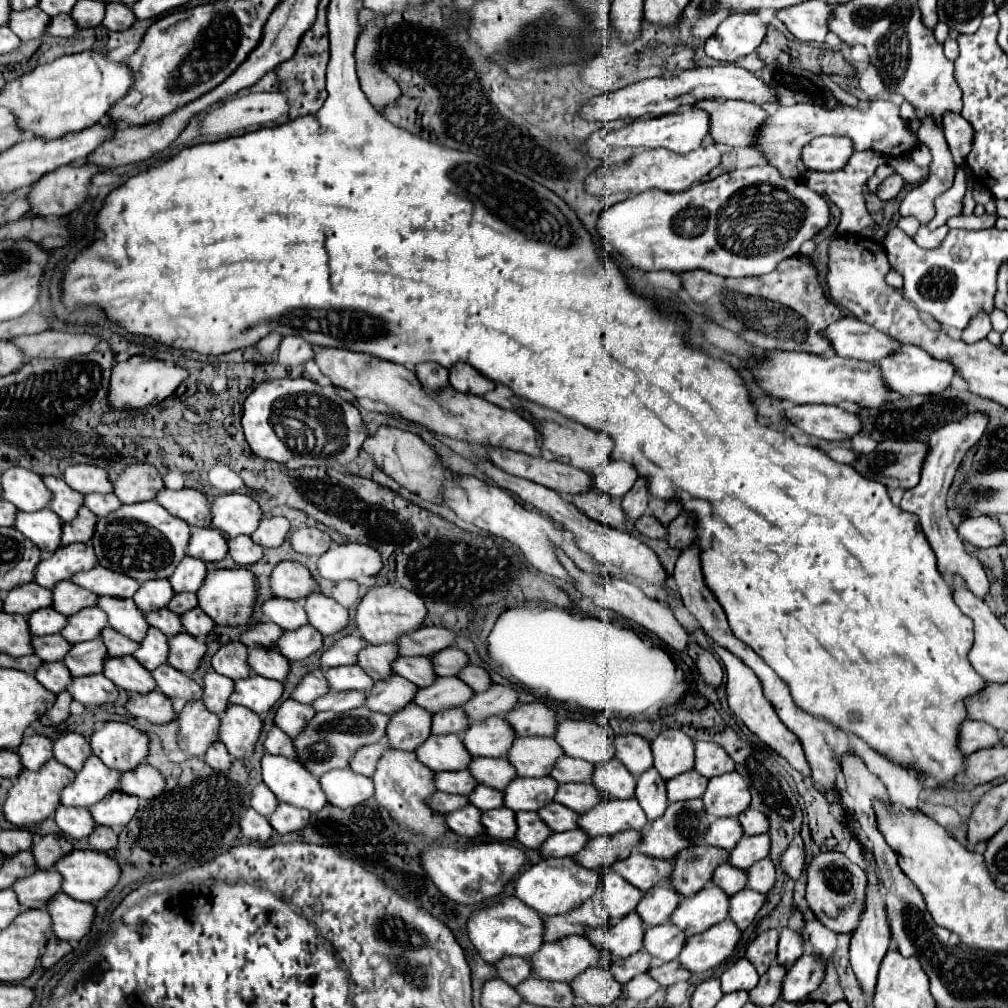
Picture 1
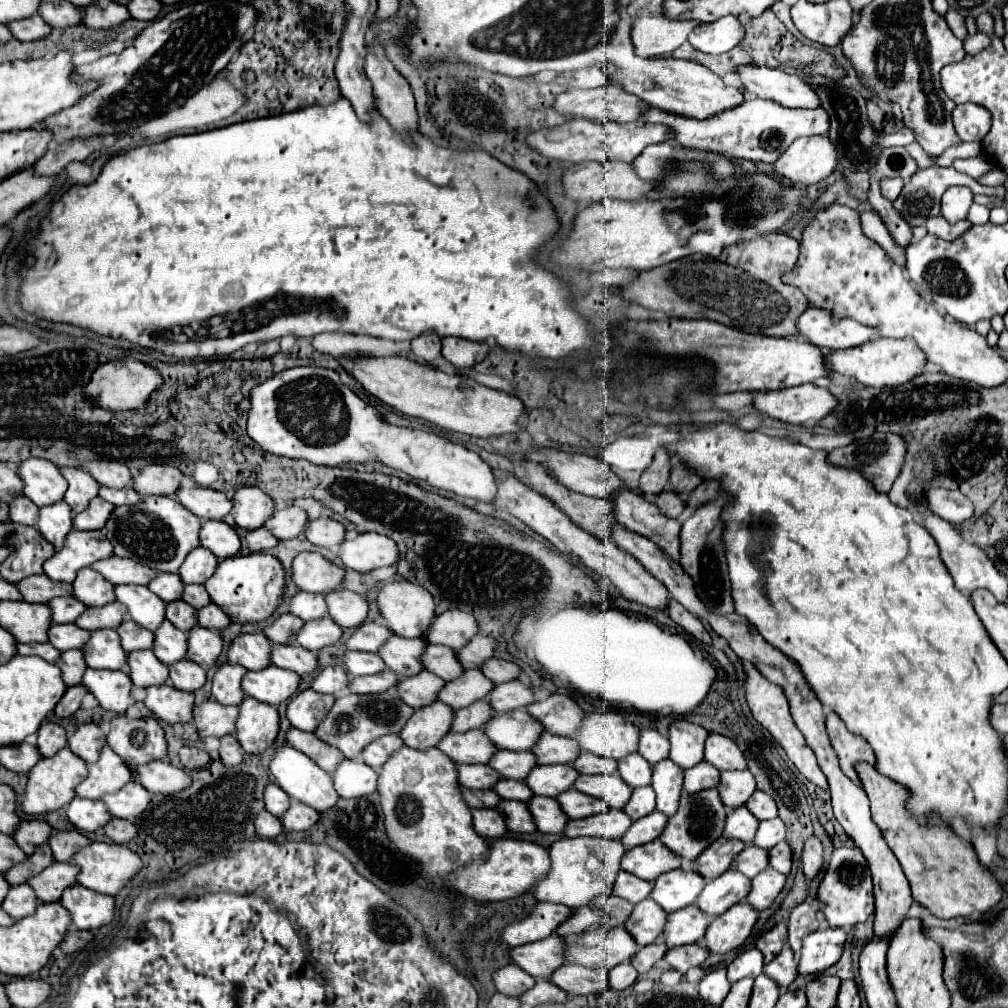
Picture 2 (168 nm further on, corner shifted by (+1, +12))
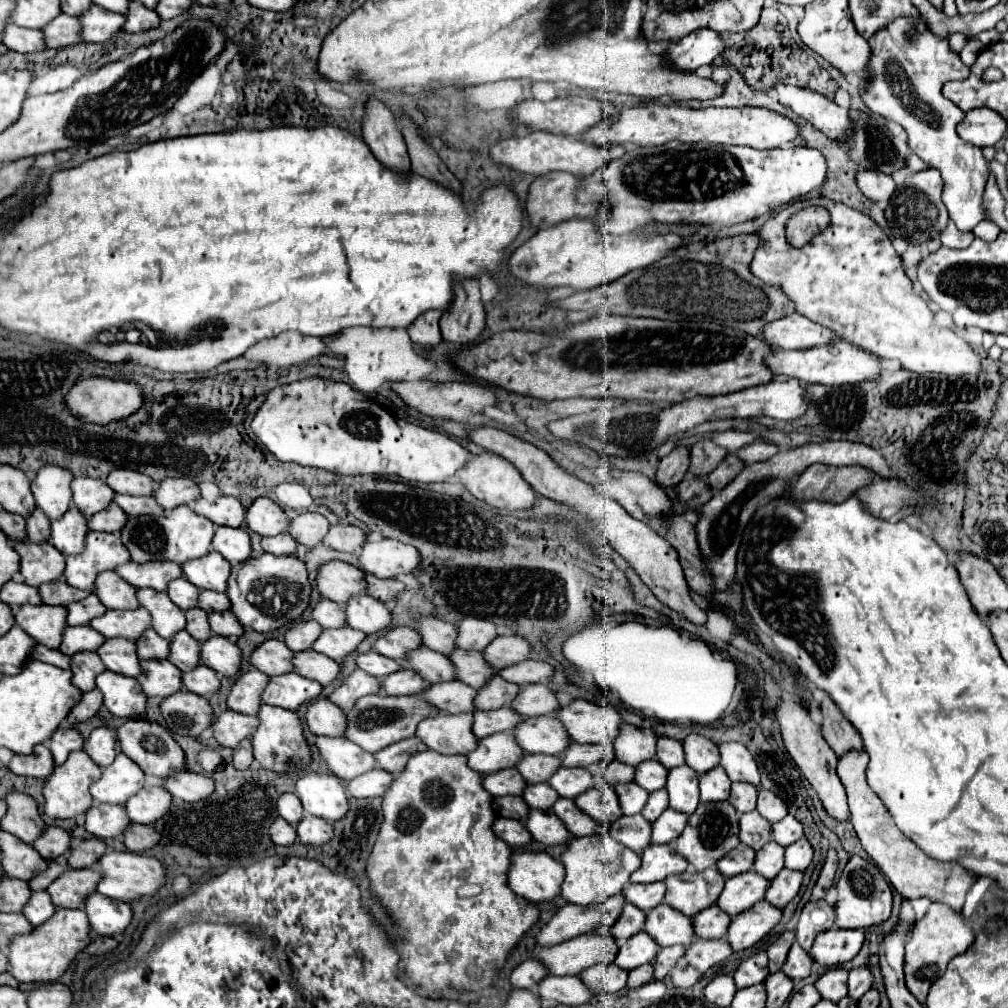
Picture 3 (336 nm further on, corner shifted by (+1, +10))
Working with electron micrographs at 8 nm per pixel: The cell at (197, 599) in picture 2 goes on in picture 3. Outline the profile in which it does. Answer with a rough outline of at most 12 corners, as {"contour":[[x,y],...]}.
{"contour":[[199,591],[203,611],[227,611],[229,599],[225,593]]}

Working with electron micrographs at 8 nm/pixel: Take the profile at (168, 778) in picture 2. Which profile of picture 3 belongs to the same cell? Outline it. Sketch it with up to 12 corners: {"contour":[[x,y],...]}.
{"contour":[[179,771],[163,781],[175,799],[189,803],[209,797],[211,777]]}

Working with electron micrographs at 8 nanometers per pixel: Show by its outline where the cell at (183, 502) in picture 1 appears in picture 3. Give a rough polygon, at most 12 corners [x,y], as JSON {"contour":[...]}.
{"contour":[[235,497],[205,501],[191,507],[215,525],[239,527],[245,509]]}

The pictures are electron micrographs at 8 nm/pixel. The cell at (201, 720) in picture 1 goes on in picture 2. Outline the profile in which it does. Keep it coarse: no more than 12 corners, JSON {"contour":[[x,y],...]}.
{"contour":[[205,701],[193,721],[201,739],[235,731],[237,707]]}

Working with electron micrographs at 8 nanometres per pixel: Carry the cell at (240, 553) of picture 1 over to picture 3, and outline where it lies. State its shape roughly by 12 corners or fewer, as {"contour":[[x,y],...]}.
{"contour":[[283,533],[263,537],[265,553],[291,555],[297,541]]}

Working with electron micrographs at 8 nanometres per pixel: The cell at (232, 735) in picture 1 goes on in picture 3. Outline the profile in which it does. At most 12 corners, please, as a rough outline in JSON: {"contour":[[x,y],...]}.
{"contour":[[261,705],[251,735],[259,765],[305,771],[311,749],[297,713]]}

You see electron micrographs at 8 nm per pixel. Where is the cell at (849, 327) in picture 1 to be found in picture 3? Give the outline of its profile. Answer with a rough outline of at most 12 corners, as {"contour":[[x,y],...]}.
{"contour":[[805,315],[769,323],[761,337],[775,349],[807,349],[839,337]]}

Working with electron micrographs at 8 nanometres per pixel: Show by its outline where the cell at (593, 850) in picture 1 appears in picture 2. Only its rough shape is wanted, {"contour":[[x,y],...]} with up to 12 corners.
{"contour":[[649,813],[631,825],[625,849],[655,841],[667,825],[665,813]]}

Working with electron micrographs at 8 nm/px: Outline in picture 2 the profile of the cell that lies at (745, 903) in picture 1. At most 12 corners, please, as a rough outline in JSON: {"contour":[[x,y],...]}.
{"contour":[[767,867],[753,879],[747,901],[767,909],[787,883],[787,875]]}

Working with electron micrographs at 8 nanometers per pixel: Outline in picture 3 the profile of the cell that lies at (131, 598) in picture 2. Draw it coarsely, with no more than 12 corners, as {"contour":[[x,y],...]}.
{"contour":[[137,589],[151,629],[171,639],[185,627],[183,611],[165,593]]}

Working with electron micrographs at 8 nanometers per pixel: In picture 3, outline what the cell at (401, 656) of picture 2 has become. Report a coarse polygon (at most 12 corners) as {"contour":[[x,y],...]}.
{"contour":[[427,647],[409,651],[399,661],[427,683],[455,679],[447,655]]}

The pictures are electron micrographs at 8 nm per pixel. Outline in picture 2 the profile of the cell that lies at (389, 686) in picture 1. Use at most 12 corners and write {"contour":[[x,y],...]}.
{"contour":[[423,671],[397,685],[413,709],[437,701],[445,681]]}

